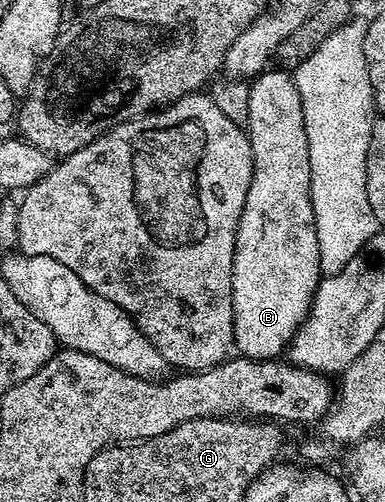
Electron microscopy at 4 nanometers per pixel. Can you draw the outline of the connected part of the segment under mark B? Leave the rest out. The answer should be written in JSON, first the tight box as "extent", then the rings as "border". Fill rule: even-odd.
{"extent":[233,68,323,360],"border":[[[269,68],[252,79],[251,108],[247,133],[253,149],[253,179],[239,220],[233,257],[233,344],[238,355],[258,360],[277,360],[286,353],[291,339],[309,315],[317,286],[323,277],[319,260],[319,240],[311,204],[311,160],[307,148],[307,128],[303,100],[292,73]]]}

